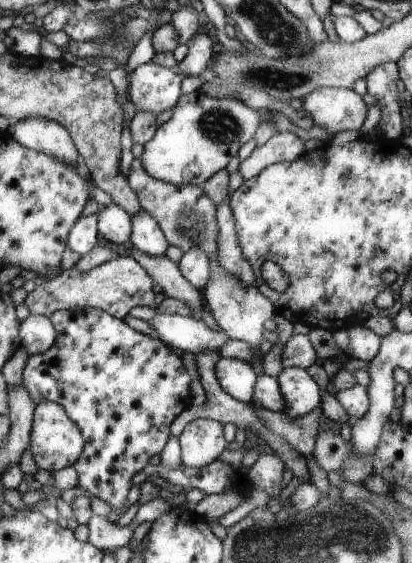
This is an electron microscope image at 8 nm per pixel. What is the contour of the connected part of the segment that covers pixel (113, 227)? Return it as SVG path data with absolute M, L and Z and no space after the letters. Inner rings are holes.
M118 204L98 210L98 232L114 244L125 244L132 234L132 218Z

